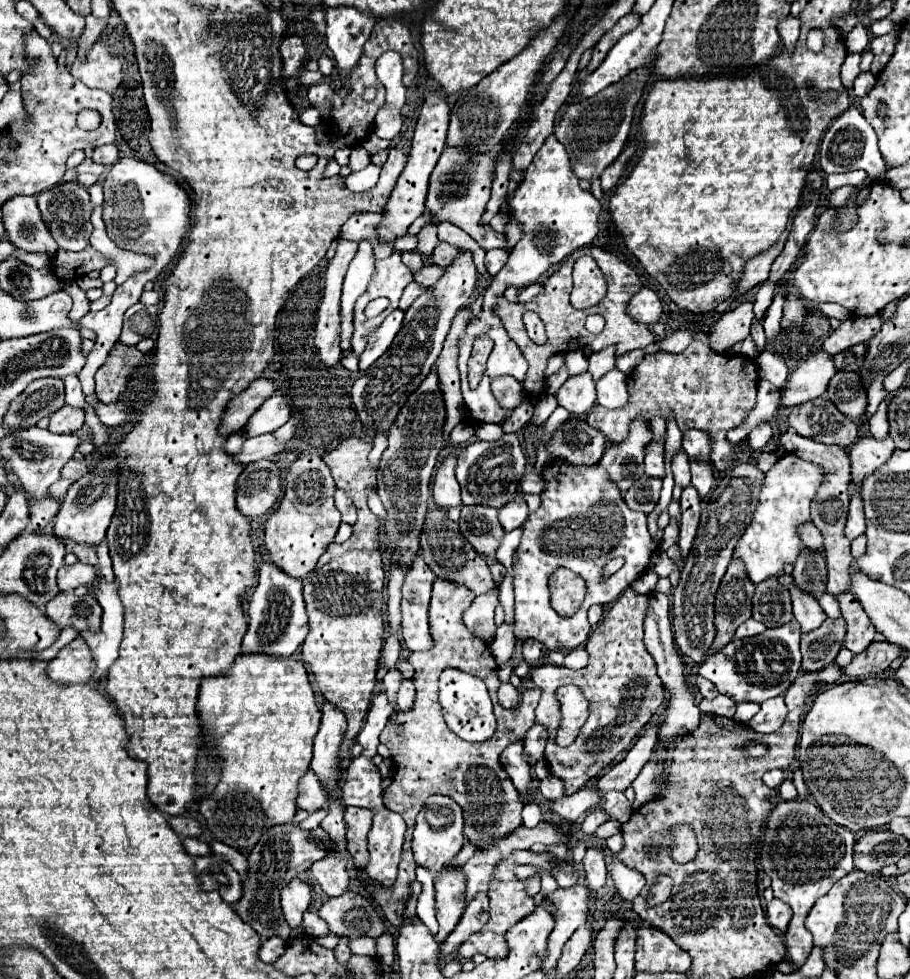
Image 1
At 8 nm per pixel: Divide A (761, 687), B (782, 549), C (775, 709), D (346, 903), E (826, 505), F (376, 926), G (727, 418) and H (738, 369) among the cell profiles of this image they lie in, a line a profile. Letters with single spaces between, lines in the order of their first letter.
A
B
C
D F
E
G H

